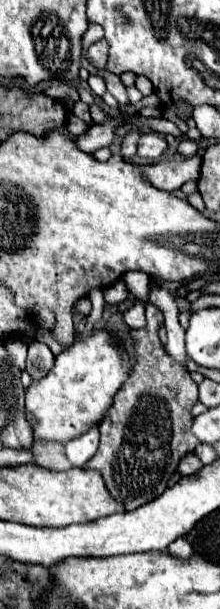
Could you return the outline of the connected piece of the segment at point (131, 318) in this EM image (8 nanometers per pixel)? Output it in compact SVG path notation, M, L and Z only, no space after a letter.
M135 301L135 305L123 313L123 321L131 329L145 327L145 301Z

